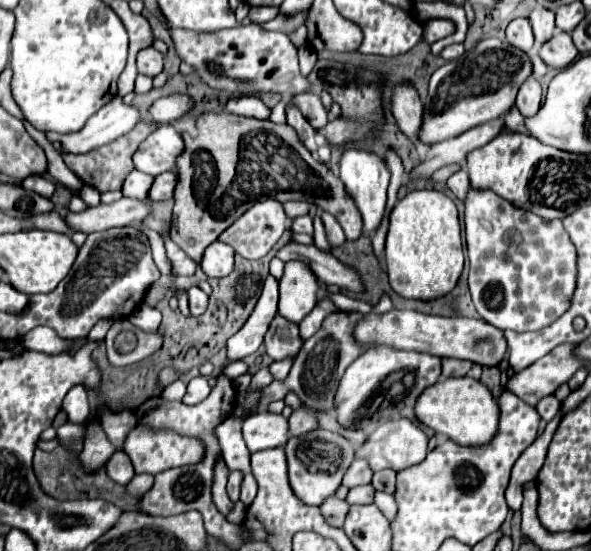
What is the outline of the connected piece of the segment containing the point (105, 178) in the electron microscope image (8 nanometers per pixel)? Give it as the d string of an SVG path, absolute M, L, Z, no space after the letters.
M140 121L130 133L126 133L124 137L112 141L110 145L104 145L96 151L90 151L90 153L84 153L84 155L74 155L74 153L64 153L62 159L64 163L68 165L68 169L80 177L84 181L84 185L92 185L96 187L100 193L106 193L106 191L114 191L114 189L122 189L122 183L126 179L126 175L134 169L134 163L132 163L132 155L136 153L138 145L154 131L158 129L158 123L150 121L150 123L144 123Z

